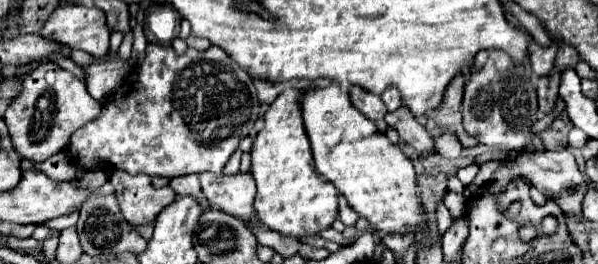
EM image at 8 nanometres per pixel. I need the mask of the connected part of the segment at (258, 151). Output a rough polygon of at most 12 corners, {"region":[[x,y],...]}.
{"region":[[289,87],[251,147],[253,209],[295,239],[337,219]]}

